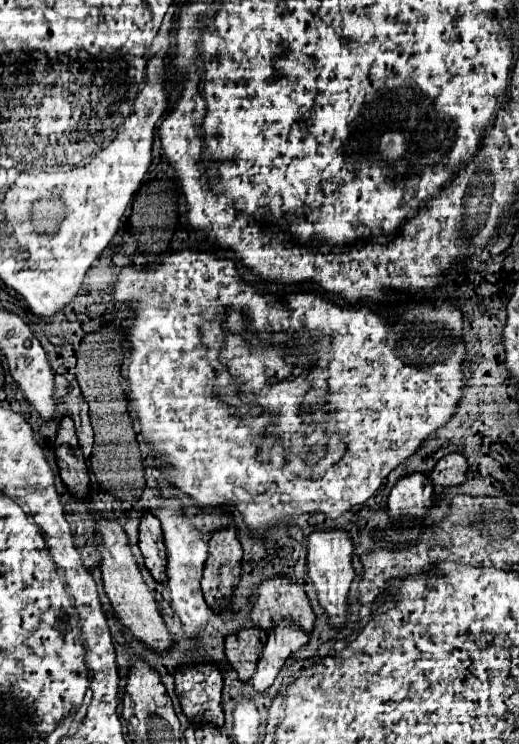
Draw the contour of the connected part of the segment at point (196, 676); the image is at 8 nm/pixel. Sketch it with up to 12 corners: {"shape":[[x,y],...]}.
{"shape":[[215,665],[175,673],[189,719],[223,727],[223,679]]}

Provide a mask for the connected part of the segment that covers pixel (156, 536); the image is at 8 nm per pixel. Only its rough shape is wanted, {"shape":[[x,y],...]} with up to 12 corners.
{"shape":[[145,513],[139,549],[157,583],[165,583],[165,543],[159,519]]}

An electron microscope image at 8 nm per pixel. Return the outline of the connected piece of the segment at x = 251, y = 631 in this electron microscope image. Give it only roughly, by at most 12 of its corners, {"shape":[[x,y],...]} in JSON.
{"shape":[[241,629],[225,639],[239,681],[253,677],[267,633]]}

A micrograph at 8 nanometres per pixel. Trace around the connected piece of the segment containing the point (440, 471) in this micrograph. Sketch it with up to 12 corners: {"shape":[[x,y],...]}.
{"shape":[[459,453],[443,457],[431,471],[433,491],[461,485],[467,459]]}

